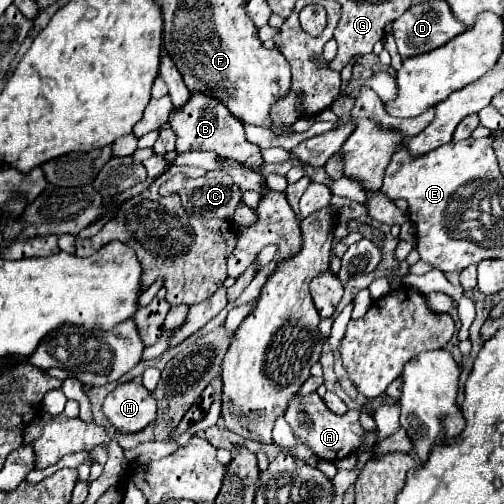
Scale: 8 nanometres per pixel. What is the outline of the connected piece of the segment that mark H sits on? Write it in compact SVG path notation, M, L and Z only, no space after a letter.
M139 381L119 383L103 401L103 413L121 433L135 433L155 421L155 399Z

